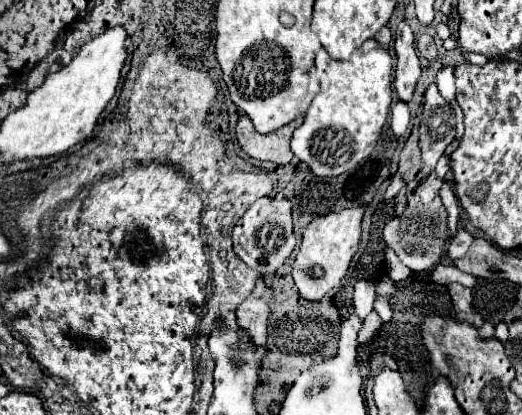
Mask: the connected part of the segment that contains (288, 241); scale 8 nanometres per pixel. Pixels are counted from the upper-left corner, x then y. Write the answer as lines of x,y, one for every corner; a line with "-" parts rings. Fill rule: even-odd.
260,198
256,200
246,214
236,222
232,230
232,248
242,262
246,262
250,268
256,268
262,278
266,280
270,274
274,274
286,258
292,254
296,246
296,238
292,234
292,204
286,198

